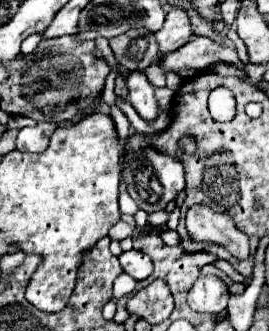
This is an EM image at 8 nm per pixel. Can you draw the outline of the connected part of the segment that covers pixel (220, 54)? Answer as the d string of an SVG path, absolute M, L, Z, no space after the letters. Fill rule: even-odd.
M193 38L183 48L171 52L171 56L165 56L159 64L167 70L179 70L183 66L191 66L197 70L205 69L213 62L227 62L237 66L245 74L245 64L239 60L235 48L231 46L219 46L211 38Z

